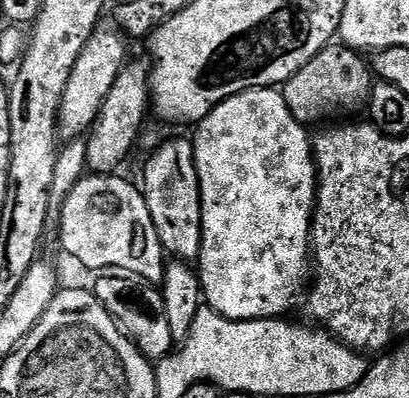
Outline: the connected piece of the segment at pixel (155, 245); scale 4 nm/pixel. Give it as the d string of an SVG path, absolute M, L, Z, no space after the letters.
M95 173L82 177L79 183L67 195L67 199L59 214L61 220L61 245L69 257L74 257L85 269L101 269L97 271L120 271L140 280L148 281L150 285L160 286L167 254L161 245L159 235L155 231L155 223L151 223L151 211L147 211L144 192L137 189L129 181L124 181L121 175Z

